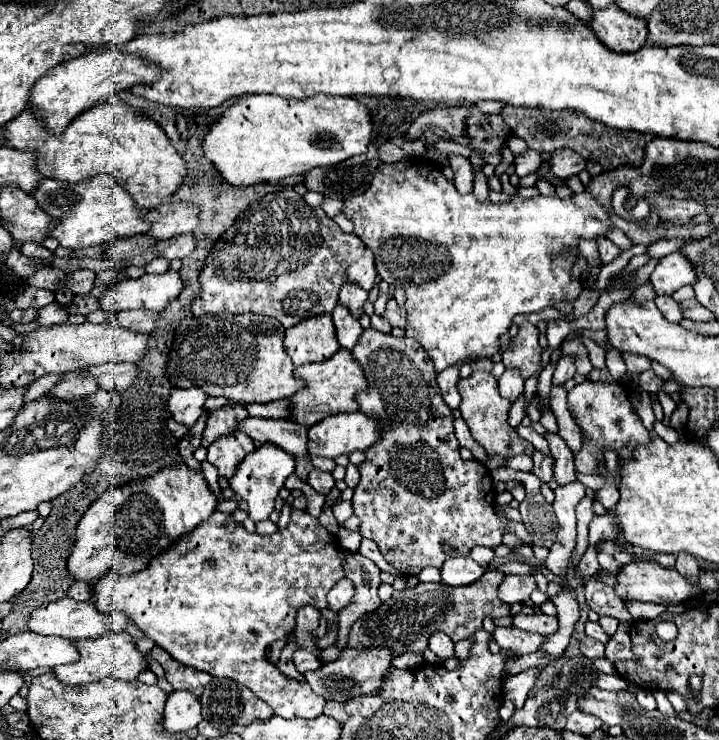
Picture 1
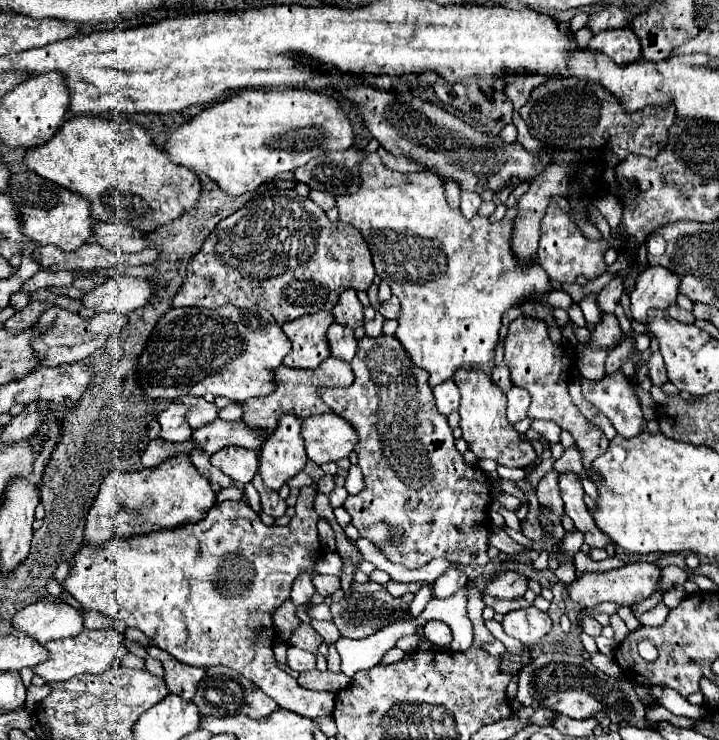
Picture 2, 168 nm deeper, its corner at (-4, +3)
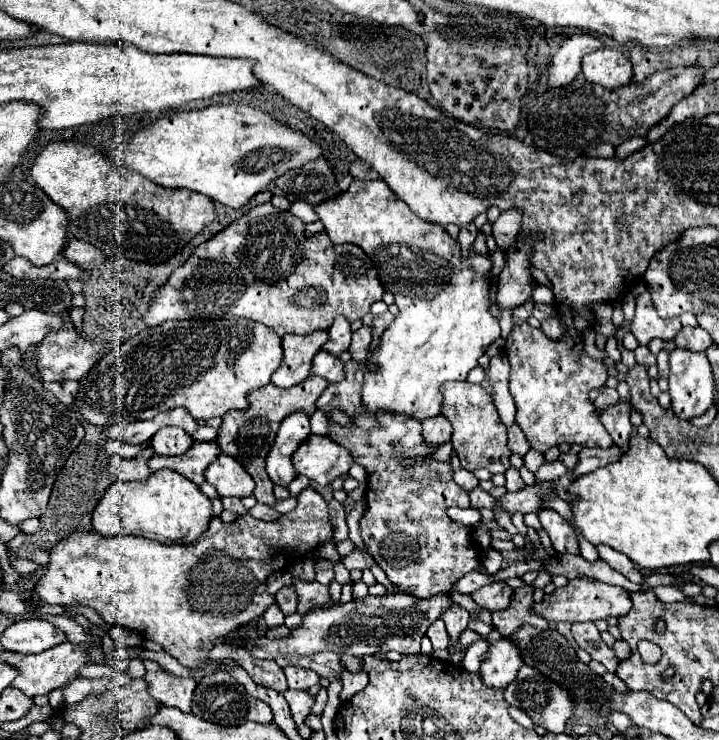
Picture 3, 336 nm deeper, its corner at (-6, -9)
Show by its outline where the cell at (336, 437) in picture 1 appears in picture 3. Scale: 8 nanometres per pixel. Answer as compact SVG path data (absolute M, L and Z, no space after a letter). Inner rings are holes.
M312 434L292 454L292 464L298 474L314 480L320 486L328 486L338 476L348 474L354 458L342 444L326 436Z

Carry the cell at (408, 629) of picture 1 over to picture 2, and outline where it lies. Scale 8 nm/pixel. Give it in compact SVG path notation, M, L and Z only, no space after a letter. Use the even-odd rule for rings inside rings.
M482 594L482 598L484 598L484 604L490 606L490 608L494 608L494 612L498 612L498 614L508 614L512 610L520 610L520 608L530 606L522 598L520 600L500 600L500 598L494 598L494 602L492 602L492 596L488 596L488 594Z

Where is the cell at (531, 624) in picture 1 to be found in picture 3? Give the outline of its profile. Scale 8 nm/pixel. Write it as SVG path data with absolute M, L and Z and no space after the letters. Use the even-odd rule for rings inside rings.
M502 638L490 644L486 656L482 658L480 676L488 688L498 690L506 688L506 684L510 684L516 678L516 670L520 666L522 666L520 652L514 648L514 644L510 644L510 640Z

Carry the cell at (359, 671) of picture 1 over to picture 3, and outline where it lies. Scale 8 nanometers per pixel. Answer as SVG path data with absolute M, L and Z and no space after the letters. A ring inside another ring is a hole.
M286 690L284 692L286 696L286 702L288 702L288 706L290 706L290 712L292 712L292 720L296 722L296 724L302 724L304 722L304 718L308 716L308 712L310 712L310 708L312 708L312 704L314 704L314 700L308 696L308 692L294 692L294 690Z

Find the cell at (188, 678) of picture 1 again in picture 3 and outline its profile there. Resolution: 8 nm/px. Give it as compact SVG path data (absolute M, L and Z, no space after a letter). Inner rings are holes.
M144 660L150 696L160 704L174 704L176 708L182 708L182 712L190 712L192 694L196 688L196 680L192 678L178 678L172 674L166 674L160 670L158 664Z

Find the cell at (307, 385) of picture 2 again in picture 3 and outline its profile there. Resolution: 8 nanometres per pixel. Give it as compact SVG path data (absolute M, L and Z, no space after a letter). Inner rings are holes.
M310 376L306 382L300 382L298 386L292 388L278 388L274 384L268 384L264 388L258 388L254 392L248 392L248 408L246 410L234 410L222 416L222 426L218 428L218 438L216 444L220 446L220 450L232 458L236 458L244 470L254 478L256 488L254 488L254 496L258 502L270 504L276 500L272 494L272 480L268 478L266 470L264 470L264 458L270 450L270 444L274 442L274 436L278 432L276 426L280 426L280 422L294 414L294 412L306 412L306 414L314 414L316 410L316 400L318 396L324 392L324 388L330 382L326 380L318 380L318 376Z

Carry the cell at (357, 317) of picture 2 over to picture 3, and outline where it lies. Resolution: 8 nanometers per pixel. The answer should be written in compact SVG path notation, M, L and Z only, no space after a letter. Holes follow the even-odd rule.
M338 316L338 320L334 320L334 324L328 330L328 342L322 346L322 350L338 356L344 350L348 350L350 338L352 338L350 322L348 320L342 320L342 316Z

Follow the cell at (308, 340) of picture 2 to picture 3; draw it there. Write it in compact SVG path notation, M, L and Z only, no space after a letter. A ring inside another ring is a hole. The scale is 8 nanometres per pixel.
M318 330L306 336L288 334L282 338L284 360L280 368L272 374L272 384L278 388L290 388L304 382L310 376L310 362L316 352L320 352L326 342L326 332Z

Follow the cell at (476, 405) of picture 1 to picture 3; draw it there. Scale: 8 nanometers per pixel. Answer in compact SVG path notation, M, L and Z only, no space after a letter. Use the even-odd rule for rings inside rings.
M446 382L440 390L442 394L442 414L452 424L452 448L460 458L462 468L476 470L486 468L492 474L506 472L510 468L510 450L506 448L506 426L502 426L492 396L470 382Z

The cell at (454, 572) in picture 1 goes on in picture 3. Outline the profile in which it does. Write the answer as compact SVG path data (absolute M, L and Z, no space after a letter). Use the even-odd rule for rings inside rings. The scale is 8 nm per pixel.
M452 604L448 610L446 610L446 616L442 616L444 624L446 624L446 630L448 630L448 648L450 646L456 646L460 634L466 630L468 622L470 622L470 614L466 610L462 610L458 604Z

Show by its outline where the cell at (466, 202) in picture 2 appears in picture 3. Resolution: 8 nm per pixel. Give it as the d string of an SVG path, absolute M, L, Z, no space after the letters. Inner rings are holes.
M468 224L466 228L460 230L460 236L458 236L458 242L460 242L460 248L462 248L462 258L468 258L470 252L472 252L472 244L476 240L476 226L474 224Z

